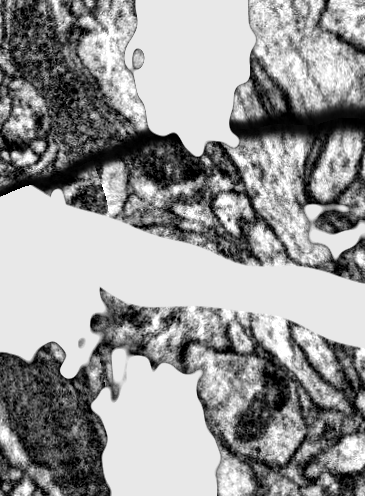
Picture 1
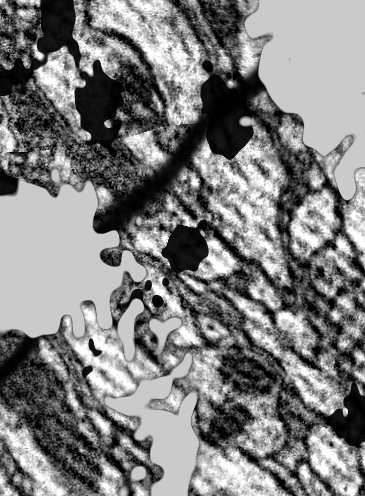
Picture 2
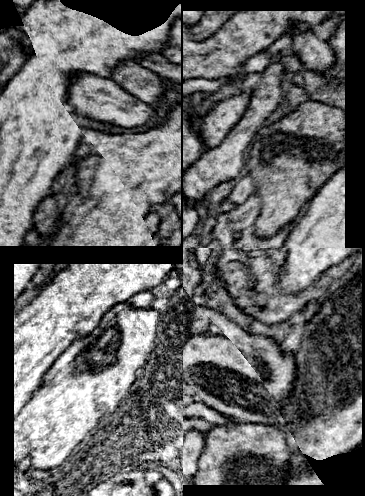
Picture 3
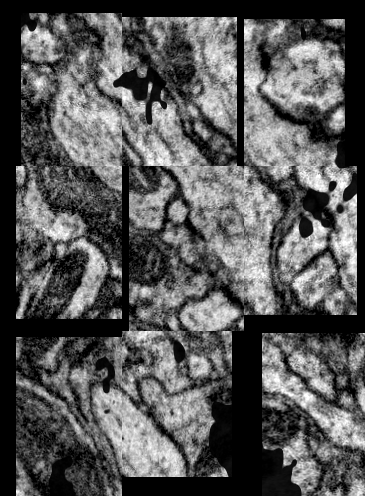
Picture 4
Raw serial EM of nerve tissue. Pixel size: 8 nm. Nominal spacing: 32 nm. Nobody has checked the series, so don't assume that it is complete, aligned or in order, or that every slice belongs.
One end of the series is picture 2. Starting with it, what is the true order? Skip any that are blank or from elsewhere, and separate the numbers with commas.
2, 4, 3, 1

